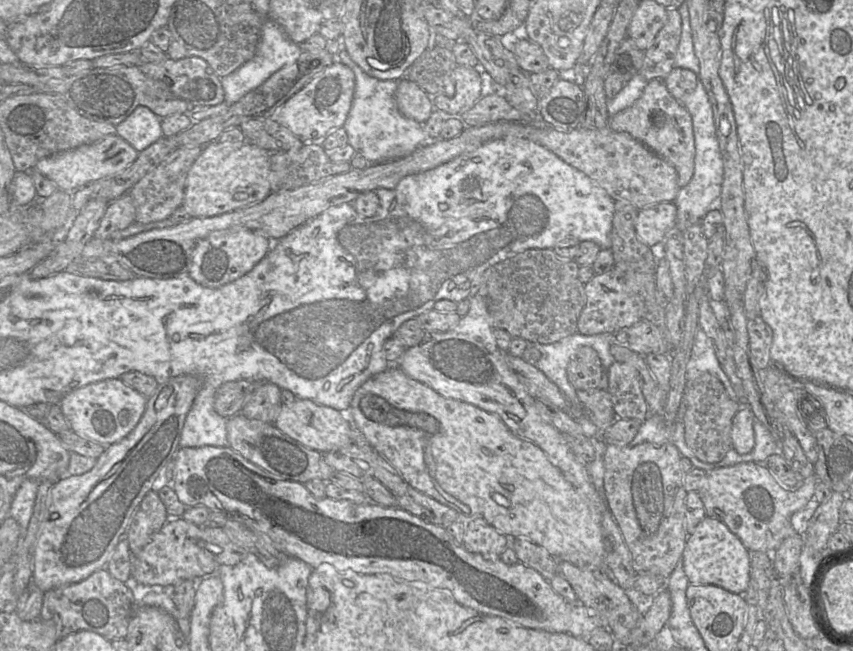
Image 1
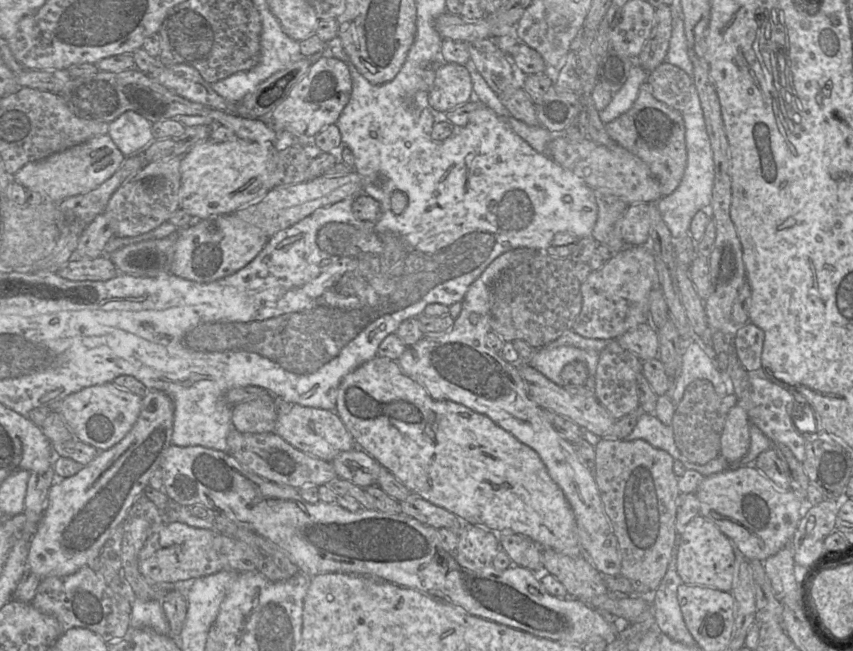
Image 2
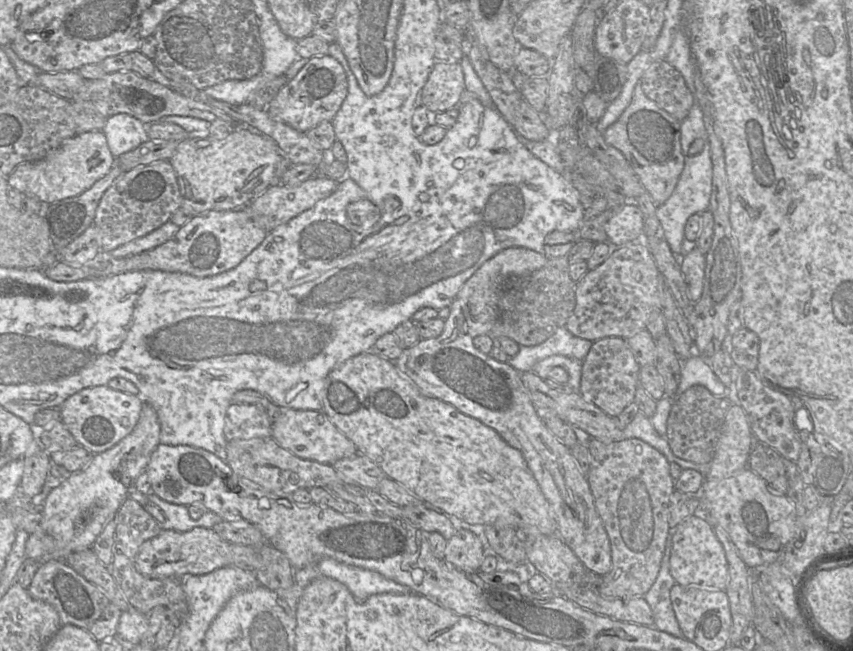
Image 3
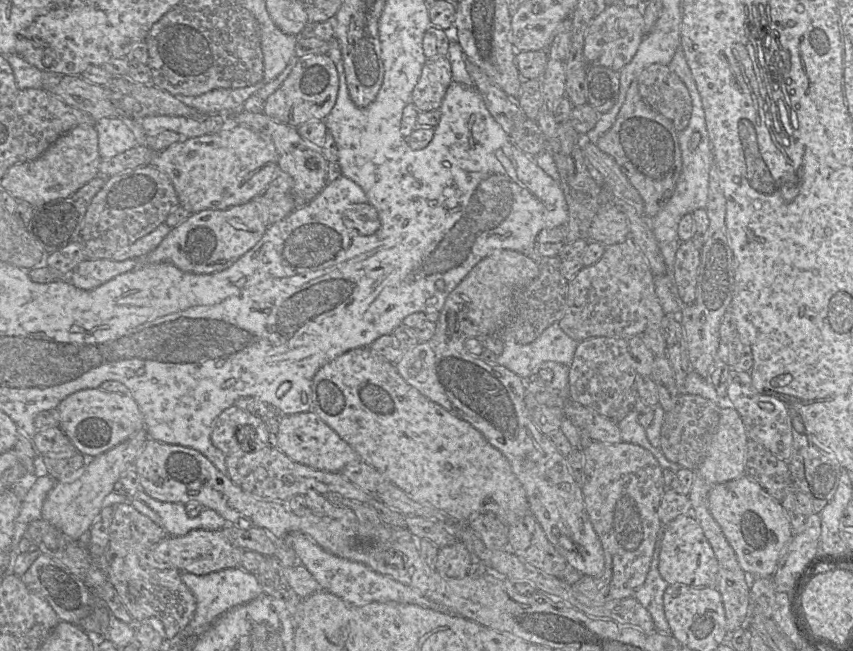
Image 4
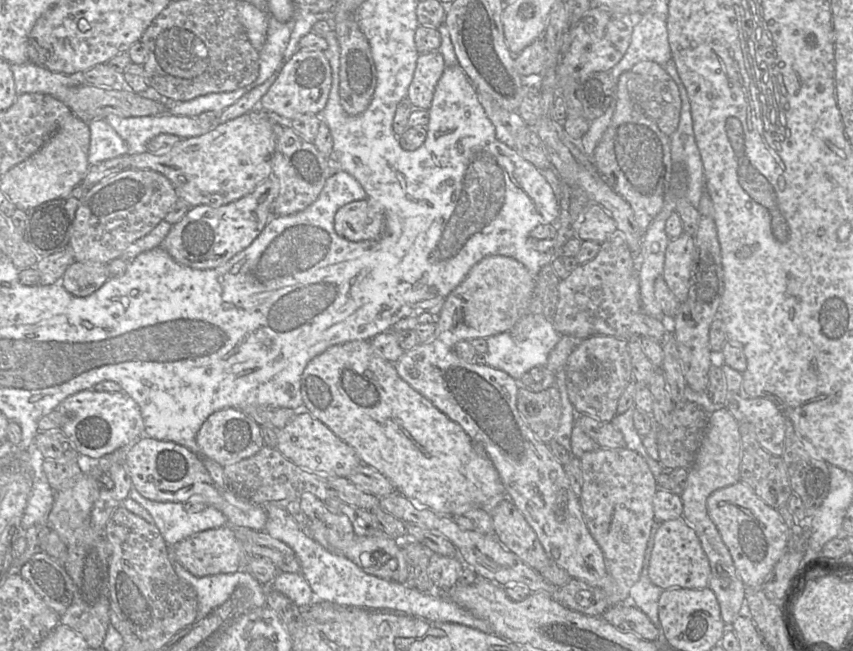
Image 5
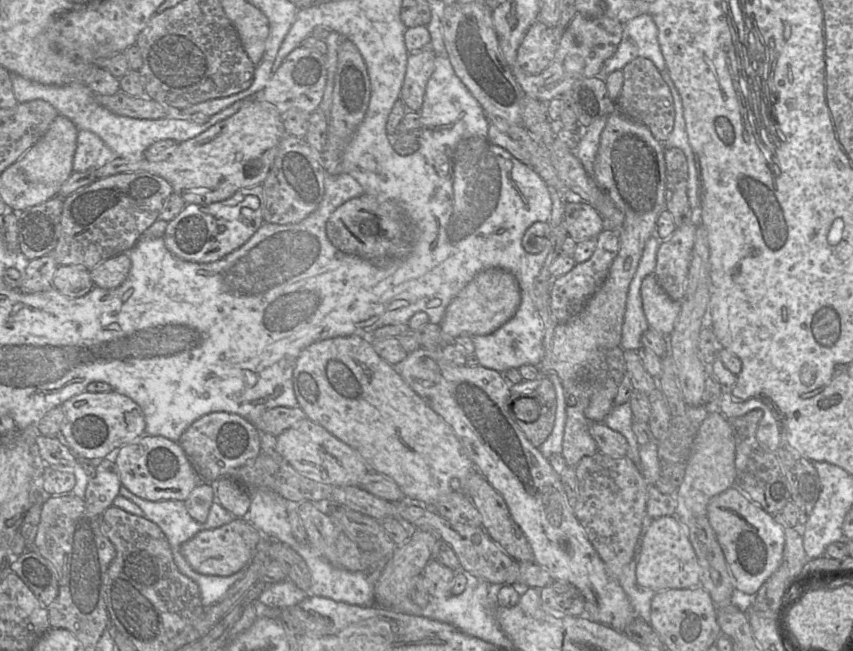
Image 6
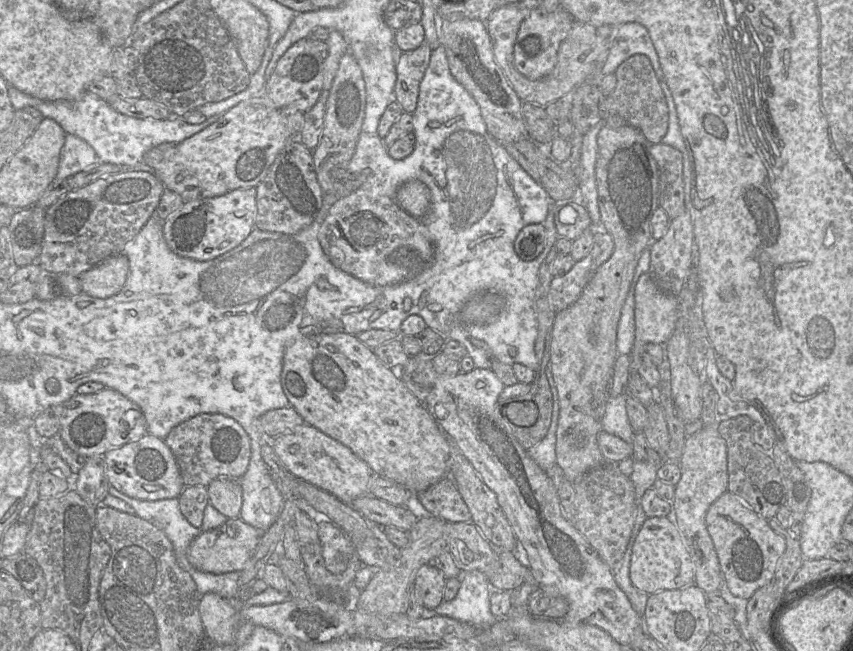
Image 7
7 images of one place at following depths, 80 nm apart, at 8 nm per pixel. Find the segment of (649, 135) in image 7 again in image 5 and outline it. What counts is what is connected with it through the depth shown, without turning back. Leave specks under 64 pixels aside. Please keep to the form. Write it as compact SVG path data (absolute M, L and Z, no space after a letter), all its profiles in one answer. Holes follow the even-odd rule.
M641 61L631 68L628 91L636 108L652 120L667 136L671 136L678 128L682 102L675 81L659 64L653 61Z

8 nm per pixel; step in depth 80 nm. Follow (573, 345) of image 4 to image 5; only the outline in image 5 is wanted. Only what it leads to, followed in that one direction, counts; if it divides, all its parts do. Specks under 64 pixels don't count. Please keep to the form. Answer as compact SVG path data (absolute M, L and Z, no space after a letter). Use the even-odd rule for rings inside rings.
M528 312L519 319L510 331L486 339L485 364L502 370L519 381L532 368L546 365L549 353L557 345L561 336L563 335L555 330L551 320L546 319L542 314Z

